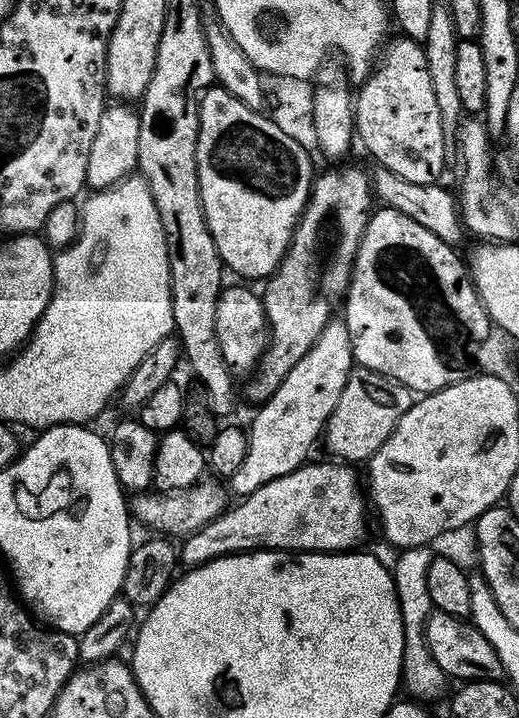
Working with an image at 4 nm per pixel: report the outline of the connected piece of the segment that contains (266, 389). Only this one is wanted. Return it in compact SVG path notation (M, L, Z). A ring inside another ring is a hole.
M332 166L329 172L324 172L315 177L312 182L312 193L308 199L308 204L304 208L304 213L300 216L300 223L296 225L290 246L284 255L284 261L276 268L271 276L263 281L264 292L262 291L262 299L264 301L264 313L268 319L268 346L265 348L258 363L255 365L254 371L247 377L248 380L248 396L255 402L263 402L271 398L274 390L278 390L278 386L282 382L282 378L286 378L286 374L290 374L290 370L294 370L294 366L298 366L302 354L306 354L306 350L310 350L310 346L314 346L314 342L318 338L318 334L322 332L329 320L333 319L334 312L332 307L339 305L344 297L348 295L348 283L352 281L352 263L356 261L358 254L358 246L362 242L362 234L368 225L368 217L374 208L374 193L370 183L369 173L364 173L360 168L340 168L344 166Z

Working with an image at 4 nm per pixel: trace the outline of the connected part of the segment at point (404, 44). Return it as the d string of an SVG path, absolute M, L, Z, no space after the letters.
M399 39L387 41L378 66L373 67L368 79L359 85L360 96L358 92L354 100L354 132L381 169L394 170L394 174L406 178L406 182L434 184L444 172L446 141L442 118L438 114L430 70L426 70L423 47L417 41Z

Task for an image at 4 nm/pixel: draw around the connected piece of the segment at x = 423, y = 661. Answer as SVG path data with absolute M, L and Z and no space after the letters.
M429 547L403 549L394 564L392 564L393 580L395 582L396 597L399 599L399 610L402 614L404 646L403 646L403 670L401 679L404 688L415 699L429 702L442 690L446 677L444 672L433 660L429 652L429 646L425 642L425 622L429 614L434 610L432 599L426 585L426 572L434 554Z

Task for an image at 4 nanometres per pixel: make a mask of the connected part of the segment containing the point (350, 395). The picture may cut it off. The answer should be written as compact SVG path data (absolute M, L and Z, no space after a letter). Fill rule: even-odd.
M353 367L346 390L342 390L342 398L338 398L338 406L334 406L334 414L330 414L328 424L324 427L322 444L341 461L367 462L380 449L382 442L390 438L394 426L413 403L414 393L398 381L369 368Z

